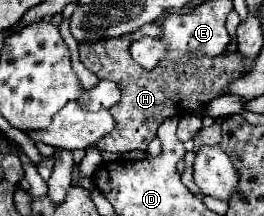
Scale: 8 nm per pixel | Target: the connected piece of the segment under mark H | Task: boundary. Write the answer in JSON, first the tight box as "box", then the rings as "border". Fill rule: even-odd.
{"box":[80,24,246,152],"border":[[[144,24],[138,32],[112,38],[112,40],[102,40],[94,44],[82,44],[80,48],[80,60],[82,64],[94,72],[98,78],[112,80],[120,86],[122,90],[122,100],[110,108],[112,118],[116,120],[114,130],[106,134],[104,138],[98,140],[98,148],[106,152],[132,152],[132,150],[142,150],[146,152],[148,144],[156,138],[158,126],[170,118],[182,118],[188,114],[196,114],[208,106],[210,100],[228,94],[228,84],[238,80],[246,72],[246,60],[242,58],[240,52],[224,52],[218,58],[194,58],[194,62],[168,62],[164,64],[164,70],[144,70],[140,64],[136,64],[128,52],[130,44],[142,36],[154,36],[162,34],[160,24]]]}

